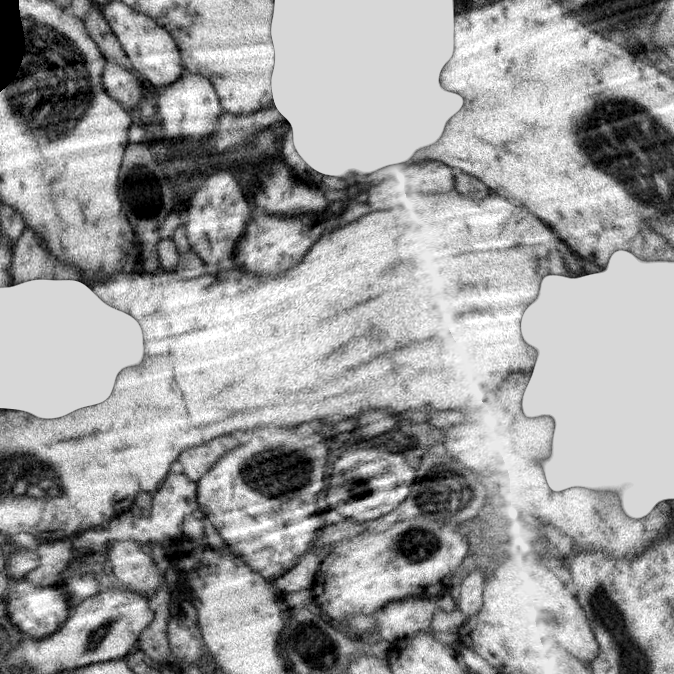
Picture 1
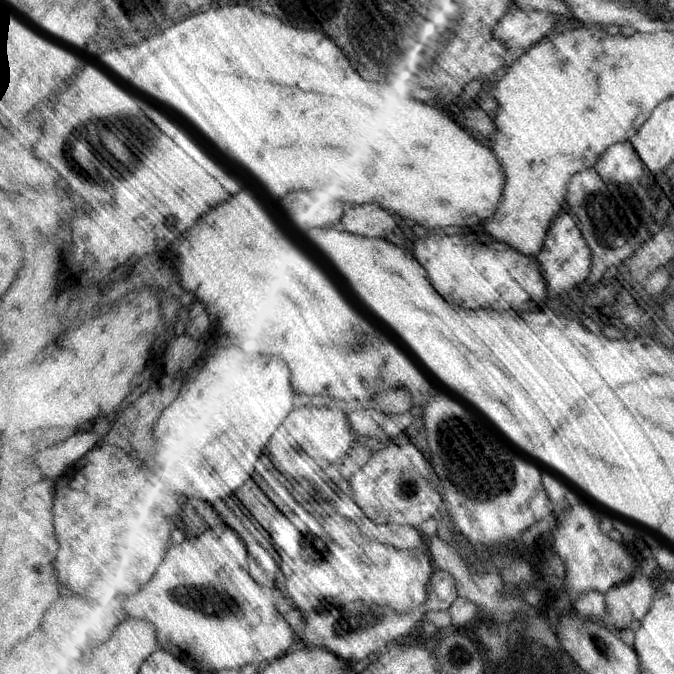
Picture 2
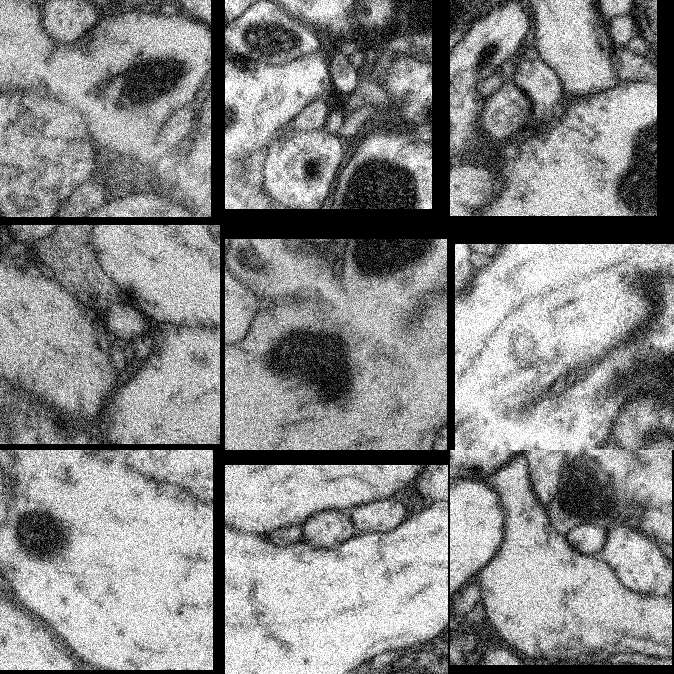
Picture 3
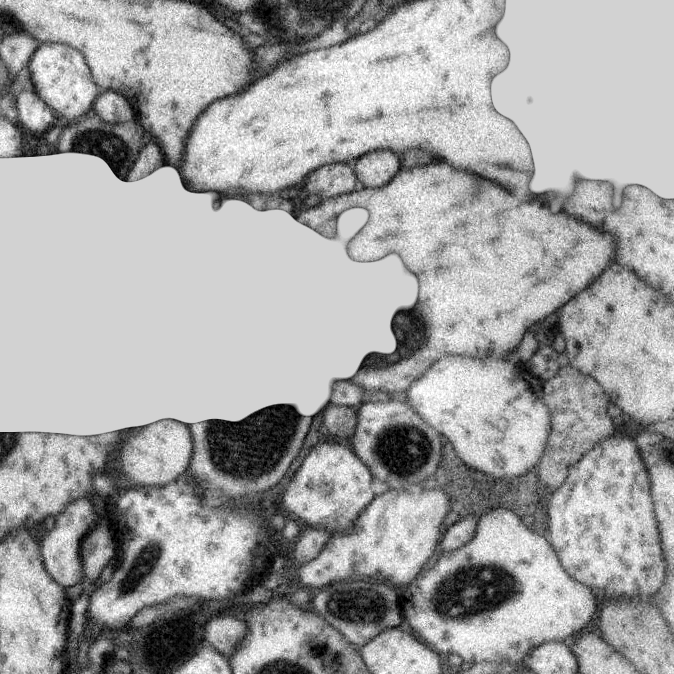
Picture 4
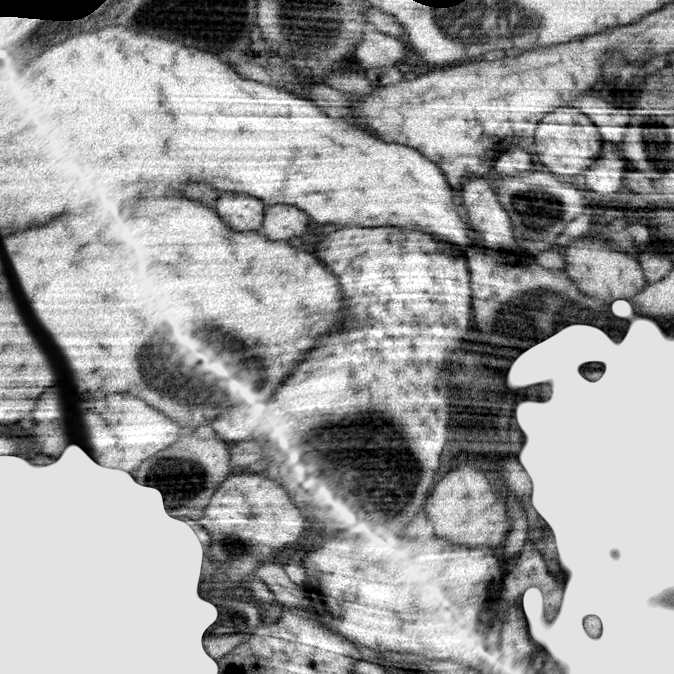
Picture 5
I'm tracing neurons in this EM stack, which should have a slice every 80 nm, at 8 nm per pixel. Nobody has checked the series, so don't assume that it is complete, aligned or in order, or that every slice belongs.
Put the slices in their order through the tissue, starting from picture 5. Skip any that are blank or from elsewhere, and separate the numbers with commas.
5, 4, 3, 2, 1

